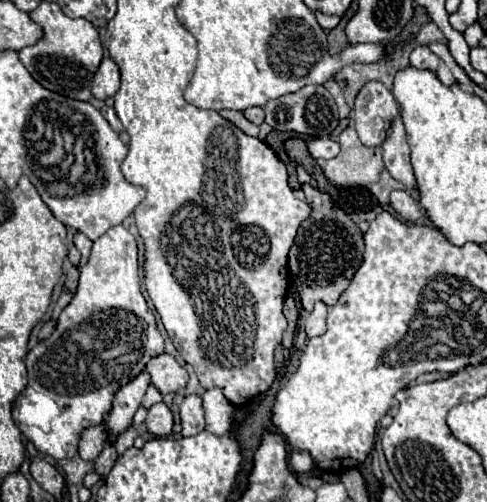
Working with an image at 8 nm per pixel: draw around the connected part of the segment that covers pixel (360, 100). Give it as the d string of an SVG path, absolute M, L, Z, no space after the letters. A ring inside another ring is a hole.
M368 81L354 103L354 123L360 141L368 147L380 147L398 113L394 95L380 81Z

